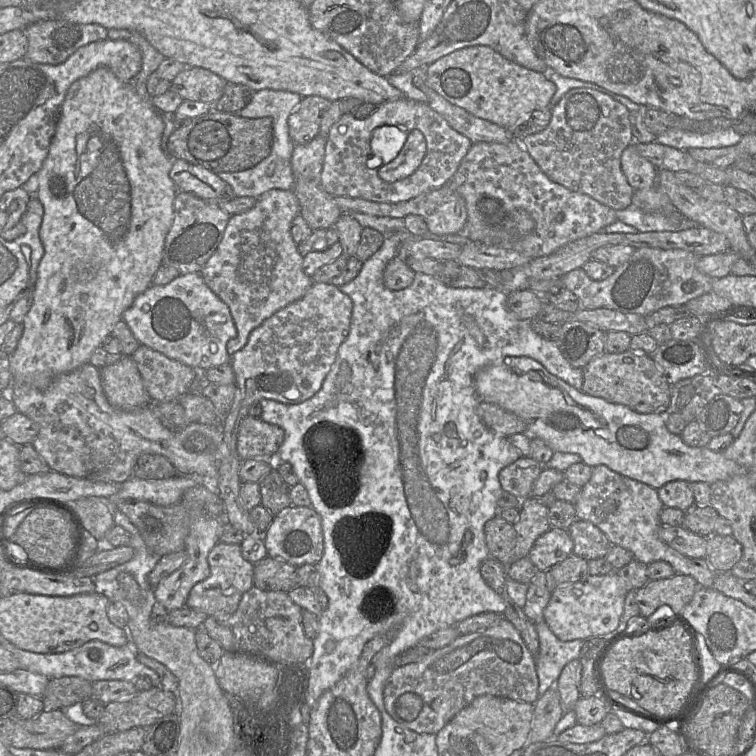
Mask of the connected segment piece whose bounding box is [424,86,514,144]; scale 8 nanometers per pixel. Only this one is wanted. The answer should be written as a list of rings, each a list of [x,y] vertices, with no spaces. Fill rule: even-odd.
[[[426,86],[428,105],[440,114],[457,132],[473,144],[478,142],[508,143],[514,140],[511,131],[488,120],[478,118],[465,109],[456,106],[429,86]]]

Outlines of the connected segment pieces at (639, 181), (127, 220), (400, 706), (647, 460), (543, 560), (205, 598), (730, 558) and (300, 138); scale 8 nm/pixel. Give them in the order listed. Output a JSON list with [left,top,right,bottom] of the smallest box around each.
[[621,142,658,190],[10,67,179,390],[384,617,539,735],[475,357,744,489],[528,527,573,571],[185,541,254,616],[705,533,742,572],[288,96,331,144]]

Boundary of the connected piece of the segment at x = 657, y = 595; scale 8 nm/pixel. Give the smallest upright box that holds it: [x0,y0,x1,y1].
[636,573,699,620]

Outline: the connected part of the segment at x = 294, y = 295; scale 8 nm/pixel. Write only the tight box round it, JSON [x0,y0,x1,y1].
[200,189,314,356]

